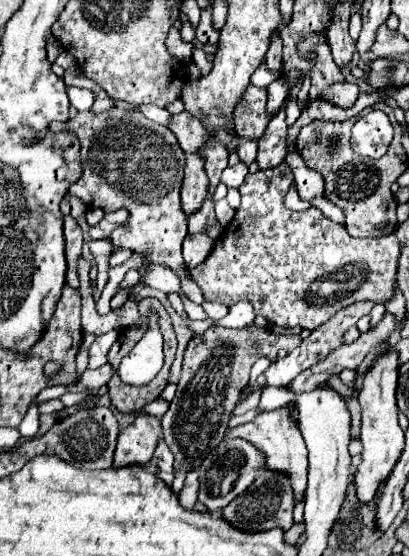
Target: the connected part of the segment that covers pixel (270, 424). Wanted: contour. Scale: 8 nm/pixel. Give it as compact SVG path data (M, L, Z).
M287 404L287 406L273 410L273 412L263 412L253 422L247 422L247 424L239 425L235 430L231 430L226 438L243 438L243 440L251 442L259 452L263 452L263 456L266 455L265 470L283 472L291 482L295 504L299 504L305 496L305 486L307 486L307 448L305 448L301 430L297 428L297 424L289 416L291 406L295 406L295 404Z

